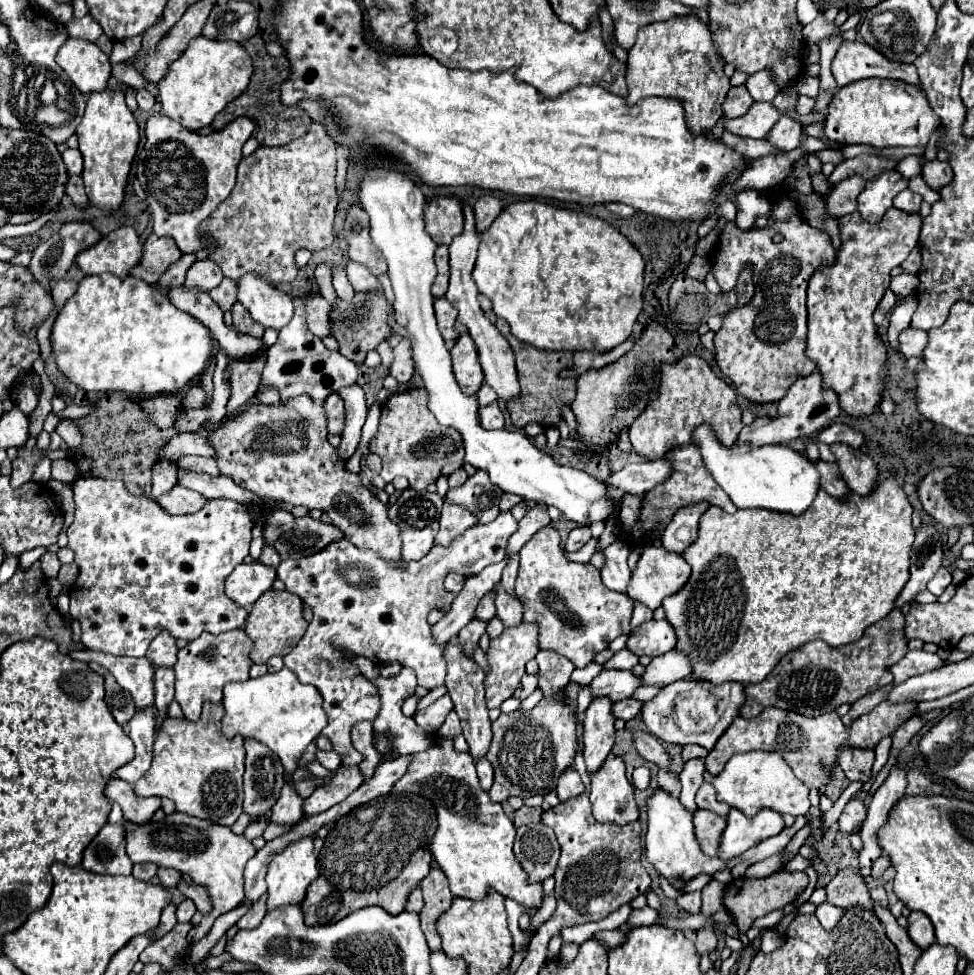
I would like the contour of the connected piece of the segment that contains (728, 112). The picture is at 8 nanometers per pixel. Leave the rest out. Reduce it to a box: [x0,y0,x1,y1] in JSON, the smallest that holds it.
[723,86,753,118]

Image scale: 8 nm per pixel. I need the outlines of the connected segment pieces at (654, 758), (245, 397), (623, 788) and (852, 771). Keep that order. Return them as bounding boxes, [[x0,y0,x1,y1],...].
[[631,730,669,770],[227,356,265,418],[589,758,639,826],[839,750,875,782]]

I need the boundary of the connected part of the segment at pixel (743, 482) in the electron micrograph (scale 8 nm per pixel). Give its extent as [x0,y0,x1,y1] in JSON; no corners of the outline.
[693,424,821,516]

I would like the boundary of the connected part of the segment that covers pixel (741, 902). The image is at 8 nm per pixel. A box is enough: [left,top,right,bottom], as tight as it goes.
[723,870,809,934]

